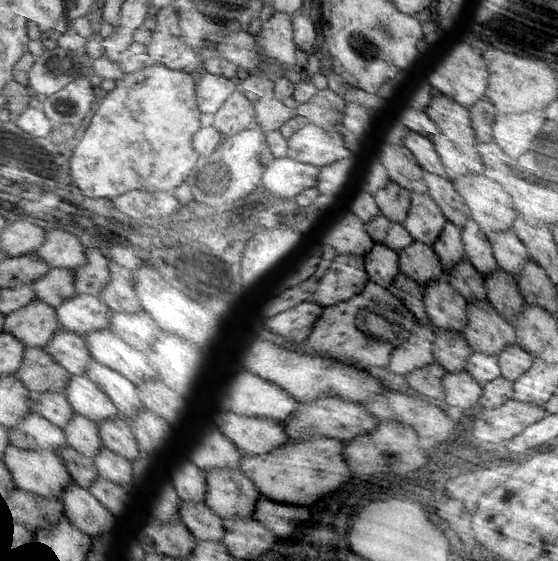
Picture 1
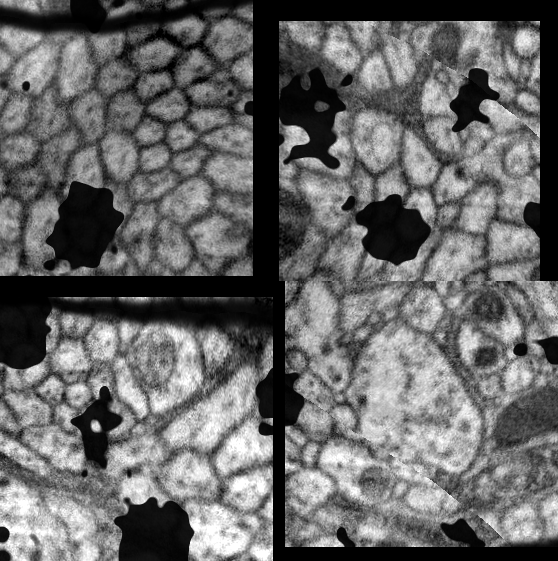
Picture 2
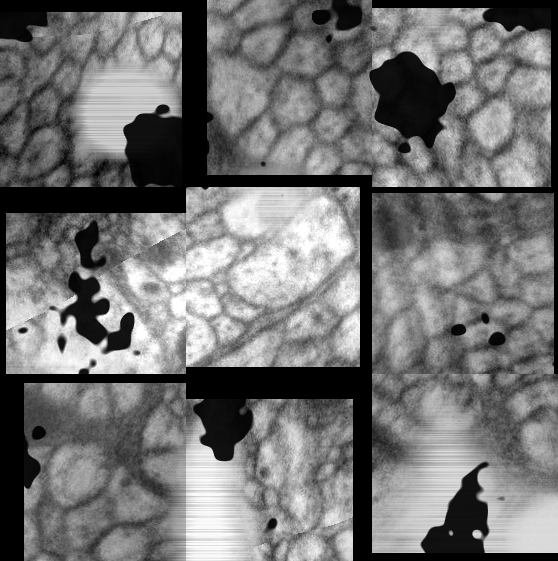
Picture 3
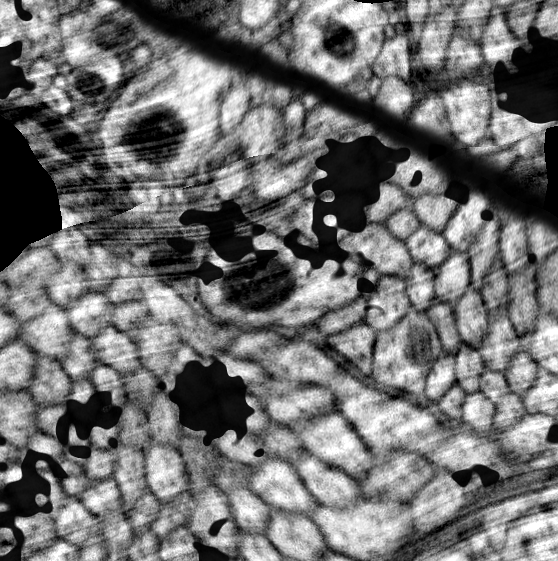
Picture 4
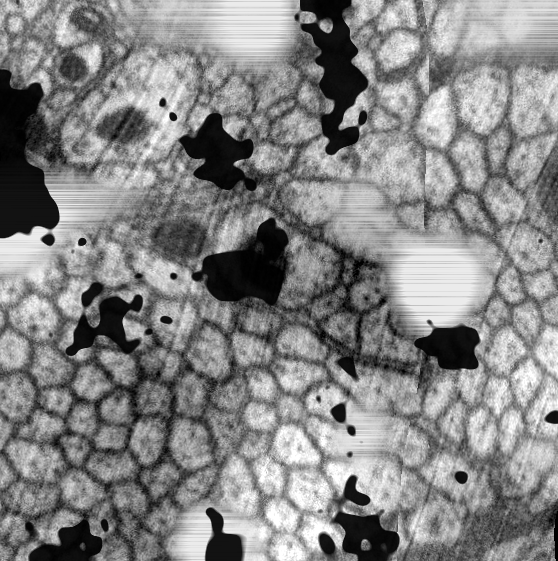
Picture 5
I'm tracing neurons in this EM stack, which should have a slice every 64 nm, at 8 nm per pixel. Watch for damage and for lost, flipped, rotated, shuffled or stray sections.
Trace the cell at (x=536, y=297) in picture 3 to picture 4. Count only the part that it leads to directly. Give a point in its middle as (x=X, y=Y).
(x=66, y=287)

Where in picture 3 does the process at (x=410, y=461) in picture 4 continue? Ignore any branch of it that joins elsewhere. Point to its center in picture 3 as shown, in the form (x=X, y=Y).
(x=211, y=32)

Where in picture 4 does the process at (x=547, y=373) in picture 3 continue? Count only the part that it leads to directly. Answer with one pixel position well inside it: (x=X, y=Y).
(x=49, y=386)

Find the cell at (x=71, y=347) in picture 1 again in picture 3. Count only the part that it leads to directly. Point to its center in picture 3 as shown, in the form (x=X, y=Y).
(x=524, y=343)

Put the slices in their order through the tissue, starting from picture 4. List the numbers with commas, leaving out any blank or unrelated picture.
4, 5, 1, 2, 3

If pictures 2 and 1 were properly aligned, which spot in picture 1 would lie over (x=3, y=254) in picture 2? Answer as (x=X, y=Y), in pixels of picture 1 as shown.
(x=189, y=506)

